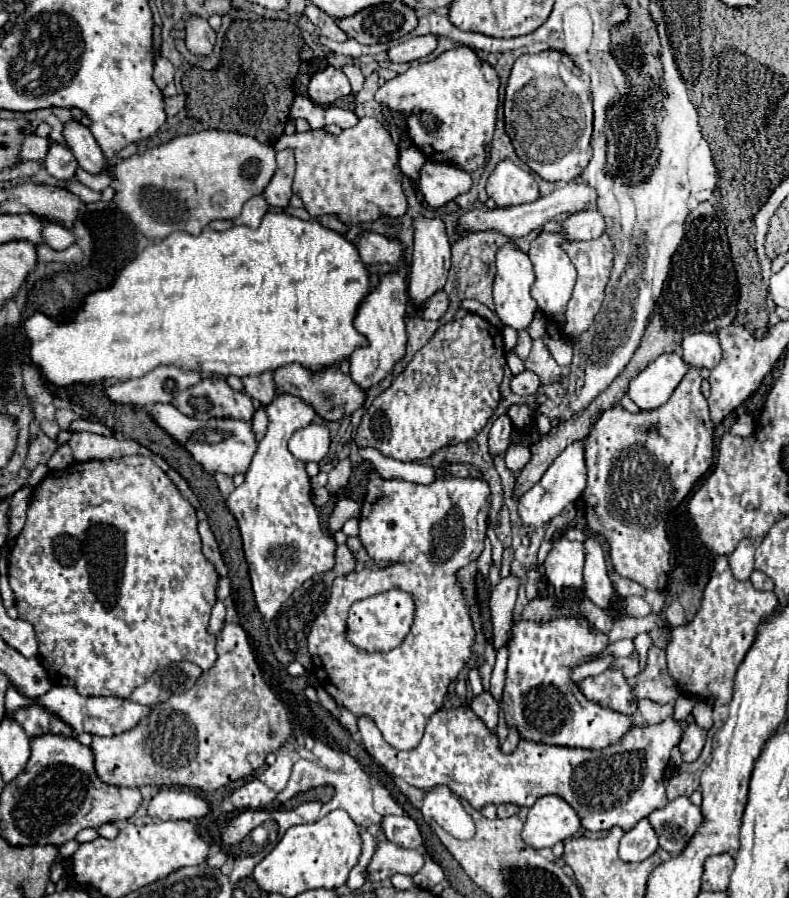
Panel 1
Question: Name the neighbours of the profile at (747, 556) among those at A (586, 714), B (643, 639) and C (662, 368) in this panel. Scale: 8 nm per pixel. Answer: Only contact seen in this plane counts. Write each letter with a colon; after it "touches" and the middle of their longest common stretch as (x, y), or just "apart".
A: apart
B: apart
C: apart

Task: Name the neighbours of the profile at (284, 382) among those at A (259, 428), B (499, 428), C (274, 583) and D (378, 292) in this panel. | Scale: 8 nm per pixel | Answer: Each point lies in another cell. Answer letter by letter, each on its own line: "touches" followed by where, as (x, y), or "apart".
A: apart
B: apart
C: touches (301, 398)
D: touches (356, 382)

